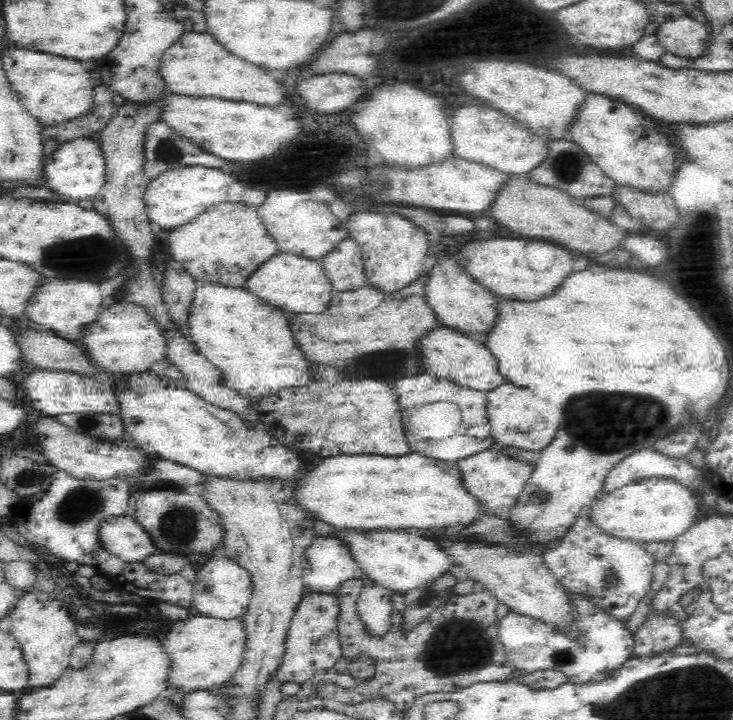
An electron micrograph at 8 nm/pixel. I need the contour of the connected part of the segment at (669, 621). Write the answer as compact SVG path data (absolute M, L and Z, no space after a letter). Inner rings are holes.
M649 606L644 607L639 619L636 622L638 630L634 632L635 641L635 656L648 657L659 653L665 653L669 649L678 645L678 642L683 638L682 623L678 620L678 616L672 613L662 613L656 611Z

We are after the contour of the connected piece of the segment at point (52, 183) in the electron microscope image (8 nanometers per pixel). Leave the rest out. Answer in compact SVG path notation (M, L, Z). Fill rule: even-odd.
M86 138L75 139L62 143L62 146L50 156L50 160L42 167L45 196L58 196L58 198L72 198L72 200L86 200L97 196L105 179L105 163L101 149L97 142Z

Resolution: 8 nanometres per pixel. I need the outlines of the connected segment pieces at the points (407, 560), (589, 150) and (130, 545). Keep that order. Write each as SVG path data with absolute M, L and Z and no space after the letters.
M343 529L337 531L336 535L346 545L356 565L366 572L367 578L379 583L388 592L404 593L410 588L418 588L451 568L450 559L434 546L432 540L410 534L406 530Z
M586 94L576 116L570 117L574 120L570 120L565 129L567 139L582 149L615 184L635 186L654 193L668 189L674 176L674 150L668 144L668 154L664 154L666 138L652 124L646 124L648 120L644 116L602 94Z
M132 514L102 522L101 543L108 552L128 562L156 560L159 551L151 534Z

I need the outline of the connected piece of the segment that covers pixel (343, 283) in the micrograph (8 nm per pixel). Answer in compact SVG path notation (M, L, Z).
M352 237L342 240L334 250L322 256L320 263L332 282L332 292L358 290L364 286L361 248Z

